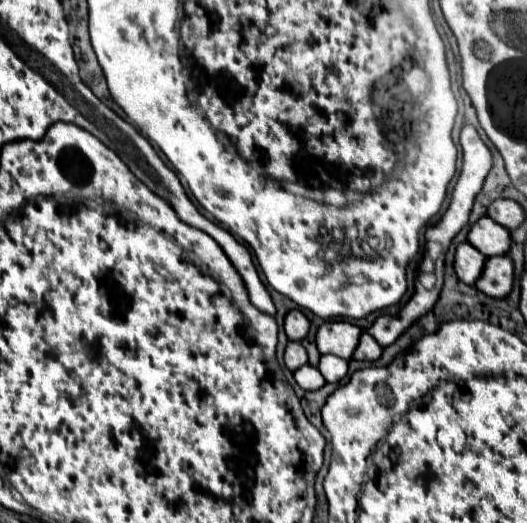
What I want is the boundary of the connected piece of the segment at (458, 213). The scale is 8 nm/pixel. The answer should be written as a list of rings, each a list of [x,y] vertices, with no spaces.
[[[465,124],[463,130],[461,130],[461,148],[463,148],[463,170],[461,170],[461,176],[457,180],[457,186],[453,190],[453,200],[447,208],[447,212],[443,214],[443,218],[425,232],[425,238],[427,242],[429,240],[437,240],[443,244],[443,248],[447,248],[451,244],[451,240],[455,238],[455,234],[469,222],[469,214],[471,214],[471,208],[473,208],[473,202],[475,202],[475,196],[479,194],[479,190],[483,188],[483,182],[493,166],[493,154],[491,150],[487,148],[487,144],[481,140],[479,132],[475,130],[473,124]]]

